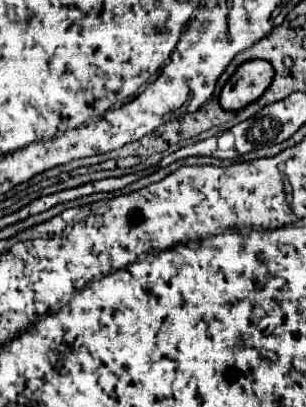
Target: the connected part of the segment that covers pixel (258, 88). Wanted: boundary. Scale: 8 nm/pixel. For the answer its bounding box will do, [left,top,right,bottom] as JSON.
[219,59,273,111]

